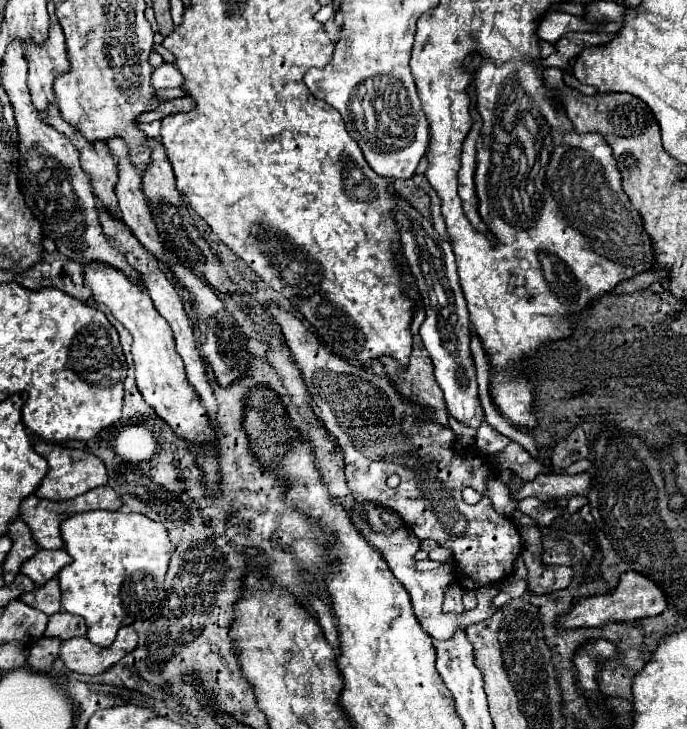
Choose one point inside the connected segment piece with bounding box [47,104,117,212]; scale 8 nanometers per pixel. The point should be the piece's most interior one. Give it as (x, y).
(96, 161)

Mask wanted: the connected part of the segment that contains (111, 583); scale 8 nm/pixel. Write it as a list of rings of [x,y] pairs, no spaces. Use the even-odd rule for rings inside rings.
[[[93,510],[75,514],[65,522],[61,522],[61,536],[67,554],[73,558],[73,562],[67,564],[57,576],[61,586],[61,604],[65,612],[85,618],[87,638],[93,644],[109,646],[121,626],[133,624],[135,620],[151,618],[157,612],[159,600],[165,596],[163,580],[167,564],[175,550],[161,522],[155,522],[143,514],[123,514],[119,510],[117,512]]]

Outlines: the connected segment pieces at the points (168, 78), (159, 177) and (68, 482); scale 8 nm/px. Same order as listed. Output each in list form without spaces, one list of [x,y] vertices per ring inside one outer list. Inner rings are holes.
[[[163,62],[159,68],[153,68],[151,76],[151,86],[157,88],[177,88],[181,86],[181,76],[177,74],[175,66],[169,62]]]
[[[149,138],[149,150],[151,150],[151,162],[149,166],[143,170],[143,194],[149,202],[149,210],[151,210],[151,218],[157,224],[157,232],[163,240],[163,244],[173,252],[173,256],[187,266],[189,270],[193,270],[195,274],[205,276],[205,280],[219,292],[239,292],[237,286],[233,286],[233,282],[227,278],[227,274],[223,272],[223,268],[219,266],[219,262],[215,260],[215,256],[211,254],[211,248],[205,244],[205,240],[201,238],[199,230],[193,224],[193,218],[189,216],[189,210],[183,202],[181,192],[175,186],[175,176],[173,176],[173,168],[165,156],[163,144],[157,138]]]
[[[39,440],[33,448],[43,458],[47,458],[47,464],[49,464],[49,470],[47,470],[45,478],[41,480],[41,484],[35,490],[35,496],[39,496],[39,498],[45,498],[45,500],[71,500],[79,494],[89,492],[91,488],[107,484],[107,470],[103,466],[103,462],[87,450],[63,448],[59,444],[45,442],[45,440]]]

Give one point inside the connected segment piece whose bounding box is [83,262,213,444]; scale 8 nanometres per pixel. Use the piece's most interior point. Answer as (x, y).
(161, 379)

